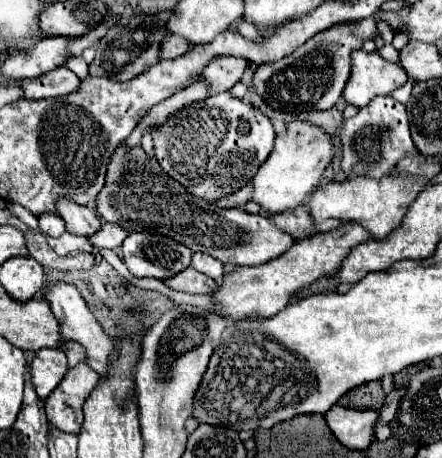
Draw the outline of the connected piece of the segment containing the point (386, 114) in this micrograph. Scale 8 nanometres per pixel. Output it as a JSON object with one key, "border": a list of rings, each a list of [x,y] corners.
{"border":[[[376,96],[368,106],[360,108],[358,114],[350,120],[344,120],[338,128],[340,144],[342,144],[342,170],[346,178],[356,176],[370,176],[374,180],[380,180],[384,176],[390,176],[404,156],[420,156],[418,148],[412,142],[410,126],[406,108],[394,100],[392,96]]]}

